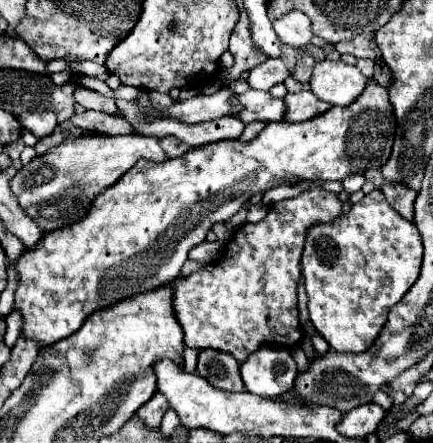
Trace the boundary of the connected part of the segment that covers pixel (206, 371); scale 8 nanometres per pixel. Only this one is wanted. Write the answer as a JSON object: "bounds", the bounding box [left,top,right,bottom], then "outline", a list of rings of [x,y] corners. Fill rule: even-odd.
{"bounds":[197,350,243,392],"outline":[[[201,350],[197,362],[197,374],[207,378],[211,386],[227,392],[241,392],[243,382],[239,374],[239,362],[225,352]]]}

